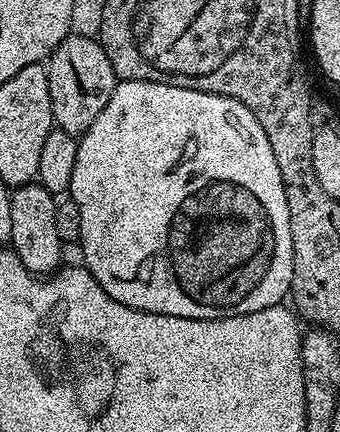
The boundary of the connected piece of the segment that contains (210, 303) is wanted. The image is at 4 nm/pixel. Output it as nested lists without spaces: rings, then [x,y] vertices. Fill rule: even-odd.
[[[144,79],[118,82],[103,113],[99,113],[99,117],[91,121],[91,129],[77,139],[75,169],[71,169],[71,185],[67,195],[79,209],[79,248],[85,258],[82,259],[83,266],[95,277],[95,281],[99,281],[99,285],[103,285],[108,295],[131,309],[167,317],[222,319],[278,306],[284,300],[281,298],[290,294],[293,286],[293,250],[283,177],[279,177],[279,165],[275,165],[275,153],[271,153],[271,141],[267,141],[267,133],[263,133],[263,125],[255,121],[255,117],[238,99],[172,87],[166,83],[148,83]]]

